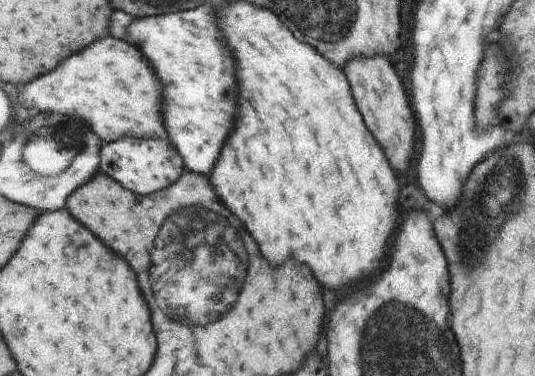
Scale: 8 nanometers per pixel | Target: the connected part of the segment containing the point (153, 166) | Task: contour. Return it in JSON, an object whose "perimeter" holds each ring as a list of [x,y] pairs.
{"perimeter":[[[124,137],[100,147],[101,173],[137,195],[149,195],[169,187],[186,169],[181,154],[169,140]]]}

